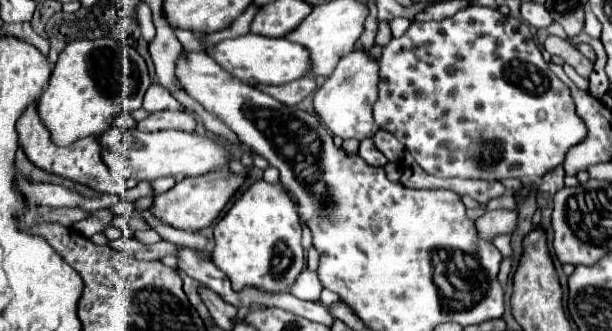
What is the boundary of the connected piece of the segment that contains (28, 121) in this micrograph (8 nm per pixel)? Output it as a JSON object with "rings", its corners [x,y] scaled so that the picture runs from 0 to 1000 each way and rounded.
{"rings":[[[54,305],[47,317],[47,329],[38,335],[38,347],[31,353],[28,372],[28,402],[31,402],[31,432],[38,438],[44,474],[67,511],[103,529],[109,541],[119,541],[126,553],[145,559],[152,571],[158,571],[162,583],[194,583],[188,547],[181,541],[181,523],[175,511],[175,498],[168,498],[165,480],[165,456],[162,456],[162,420],[158,414],[139,414],[136,426],[123,426],[119,438],[109,444],[96,444],[83,426],[83,408],[77,402],[77,384],[64,366],[64,341],[60,341],[60,305]]]}

